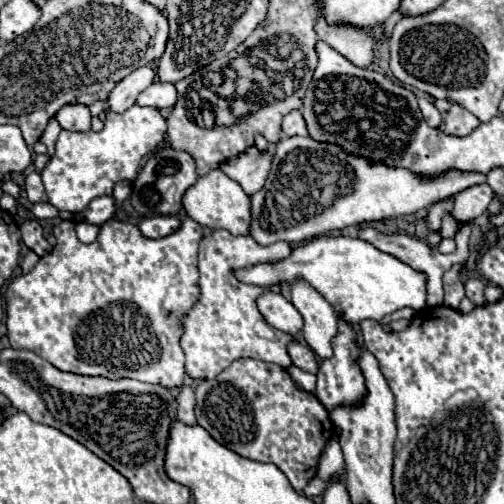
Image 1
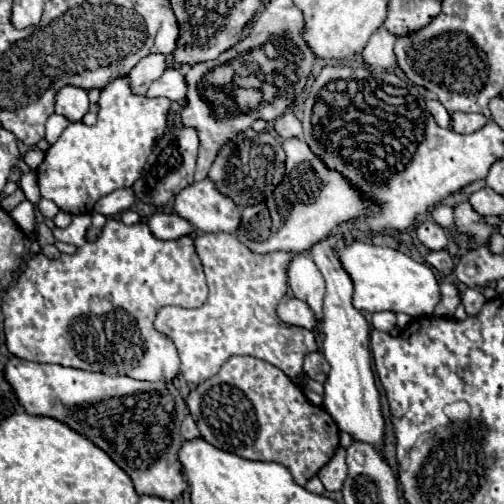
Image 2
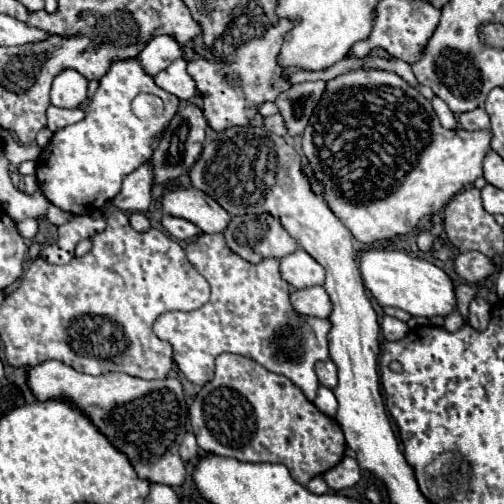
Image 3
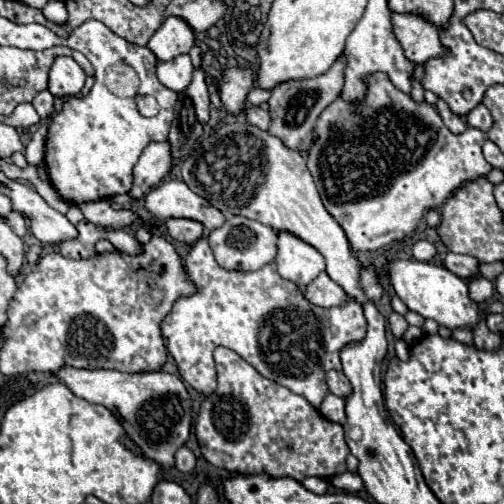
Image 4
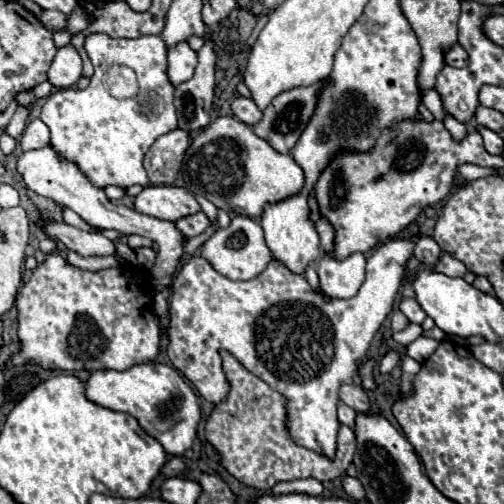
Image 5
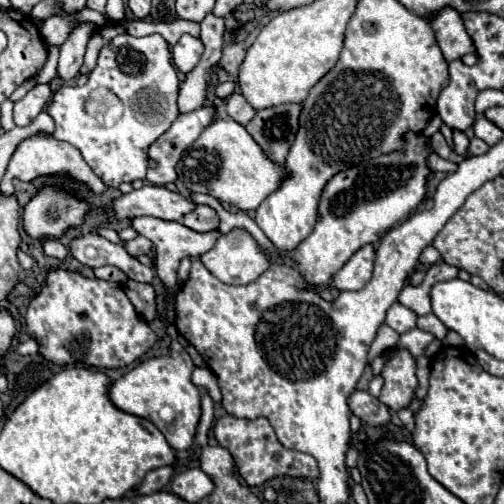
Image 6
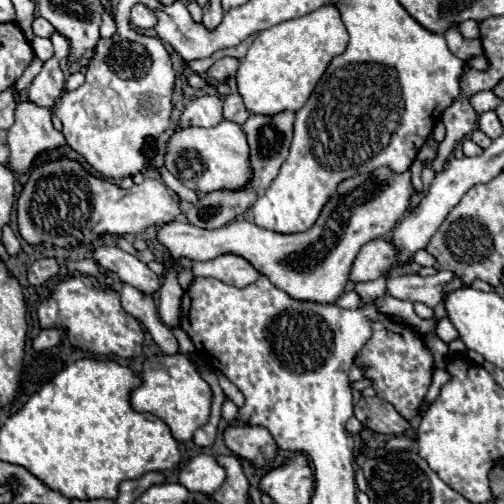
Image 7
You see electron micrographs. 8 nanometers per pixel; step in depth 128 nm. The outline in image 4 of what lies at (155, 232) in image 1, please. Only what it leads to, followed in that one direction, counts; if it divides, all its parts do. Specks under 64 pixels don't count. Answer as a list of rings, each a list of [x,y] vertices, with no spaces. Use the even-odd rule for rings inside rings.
[[[170,218],[166,220],[166,228],[170,232],[170,236],[178,242],[184,242],[184,244],[194,244],[202,234],[204,234],[204,226],[196,220],[176,220],[176,218]]]

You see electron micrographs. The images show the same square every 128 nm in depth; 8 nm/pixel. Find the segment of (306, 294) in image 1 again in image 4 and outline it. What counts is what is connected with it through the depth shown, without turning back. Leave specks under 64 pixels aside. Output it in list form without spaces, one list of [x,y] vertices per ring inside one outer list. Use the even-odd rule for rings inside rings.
[[[278,232],[276,264],[278,274],[292,280],[298,288],[308,286],[324,270],[324,258],[320,252],[288,232]]]

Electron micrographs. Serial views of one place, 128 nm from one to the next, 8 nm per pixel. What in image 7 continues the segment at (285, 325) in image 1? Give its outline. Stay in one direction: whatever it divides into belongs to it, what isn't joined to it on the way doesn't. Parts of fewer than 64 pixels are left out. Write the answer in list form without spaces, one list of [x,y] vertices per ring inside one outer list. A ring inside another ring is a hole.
[[[372,240],[368,244],[364,244],[350,268],[350,282],[370,282],[376,280],[380,274],[384,274],[388,268],[392,268],[396,264],[396,250],[394,246],[384,240]]]

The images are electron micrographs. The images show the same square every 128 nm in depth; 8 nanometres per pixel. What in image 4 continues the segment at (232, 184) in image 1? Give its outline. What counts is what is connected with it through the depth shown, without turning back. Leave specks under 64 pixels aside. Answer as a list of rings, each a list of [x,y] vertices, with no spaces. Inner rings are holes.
[[[170,180],[152,188],[146,194],[144,202],[146,202],[146,208],[158,220],[190,218],[204,224],[204,228],[208,230],[216,230],[224,224],[224,214],[212,204],[208,204],[208,200],[194,194],[180,180]]]

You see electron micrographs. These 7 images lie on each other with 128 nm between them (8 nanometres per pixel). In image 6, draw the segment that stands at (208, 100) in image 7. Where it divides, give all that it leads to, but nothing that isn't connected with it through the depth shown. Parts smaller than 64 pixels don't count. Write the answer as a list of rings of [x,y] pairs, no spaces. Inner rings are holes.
[[[200,108],[190,114],[180,114],[172,128],[156,140],[148,152],[148,182],[168,186],[178,180],[176,164],[182,152],[200,136],[200,132],[212,122],[214,108]]]

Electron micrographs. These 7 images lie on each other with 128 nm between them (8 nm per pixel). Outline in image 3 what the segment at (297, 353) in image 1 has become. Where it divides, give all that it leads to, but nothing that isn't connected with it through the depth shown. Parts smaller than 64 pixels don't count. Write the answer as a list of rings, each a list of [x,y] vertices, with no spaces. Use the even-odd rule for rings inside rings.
[[[332,360],[316,362],[314,370],[316,370],[318,380],[320,380],[320,384],[322,384],[322,386],[326,386],[326,388],[334,388],[334,386],[336,386],[338,378],[336,378],[336,366],[334,366],[334,362],[332,362]]]

